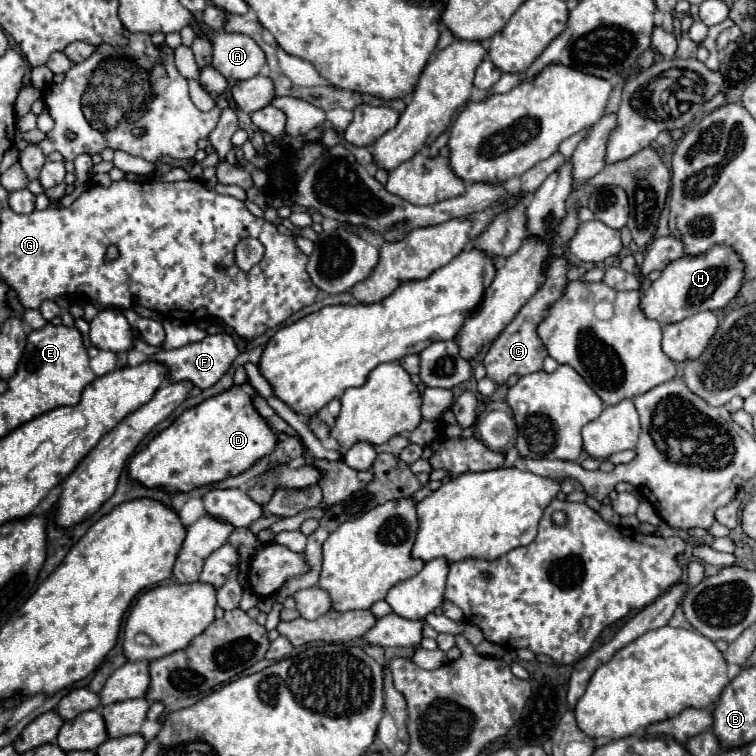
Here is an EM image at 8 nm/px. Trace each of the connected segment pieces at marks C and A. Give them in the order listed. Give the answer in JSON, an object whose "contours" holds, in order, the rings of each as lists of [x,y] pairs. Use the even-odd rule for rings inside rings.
{"contours":[[[[561,256],[561,258],[553,258],[551,260],[551,266],[547,270],[547,280],[545,284],[533,294],[533,298],[519,310],[519,314],[513,318],[513,322],[495,338],[495,342],[491,344],[483,364],[487,368],[487,376],[493,378],[497,384],[503,384],[507,382],[507,378],[511,374],[531,374],[531,372],[537,372],[543,368],[543,360],[547,356],[547,348],[543,346],[543,342],[539,340],[539,336],[535,334],[535,328],[537,324],[543,320],[545,312],[547,312],[547,306],[561,298],[563,294],[563,288],[565,288],[565,282],[567,282],[567,258]]],[[[219,32],[207,36],[213,44],[213,68],[217,68],[227,80],[247,80],[257,76],[265,64],[263,50],[245,34]]]]}

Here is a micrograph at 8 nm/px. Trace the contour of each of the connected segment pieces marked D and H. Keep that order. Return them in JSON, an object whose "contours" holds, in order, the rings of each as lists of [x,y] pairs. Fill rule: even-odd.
{"contours":[[[[249,382],[241,384],[241,386],[233,384],[225,392],[185,410],[179,418],[173,420],[173,424],[169,428],[159,432],[149,442],[149,446],[145,450],[141,450],[139,454],[133,456],[133,460],[129,462],[129,476],[135,478],[137,482],[141,482],[143,486],[149,486],[149,488],[163,486],[163,488],[167,488],[167,492],[173,494],[173,492],[189,492],[197,486],[213,484],[223,478],[237,476],[237,474],[249,470],[259,458],[271,454],[277,444],[277,432],[269,426],[269,422],[253,406],[255,396],[257,396],[257,390]]],[[[717,244],[699,256],[683,256],[671,262],[661,272],[661,278],[655,280],[643,294],[641,308],[649,318],[661,324],[679,322],[701,310],[723,308],[729,300],[737,296],[743,282],[745,282],[745,264],[741,256],[731,246]]]]}

